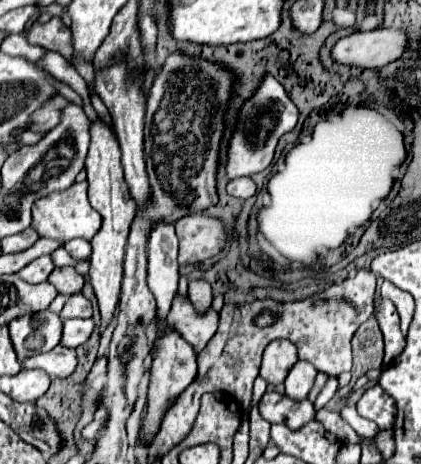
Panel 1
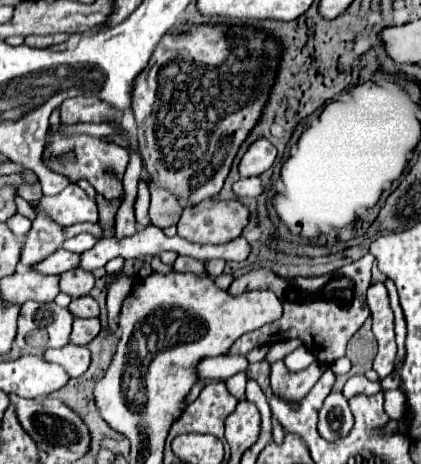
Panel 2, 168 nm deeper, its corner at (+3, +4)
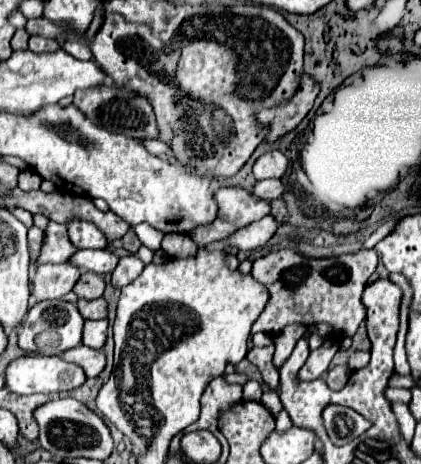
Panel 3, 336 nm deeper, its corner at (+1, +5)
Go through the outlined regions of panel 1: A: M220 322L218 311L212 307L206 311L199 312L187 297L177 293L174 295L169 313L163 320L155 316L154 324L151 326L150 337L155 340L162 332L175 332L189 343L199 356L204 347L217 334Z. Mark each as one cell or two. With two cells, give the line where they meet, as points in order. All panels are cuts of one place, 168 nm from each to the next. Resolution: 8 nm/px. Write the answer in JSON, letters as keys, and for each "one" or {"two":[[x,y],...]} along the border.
{"A":"one"}

